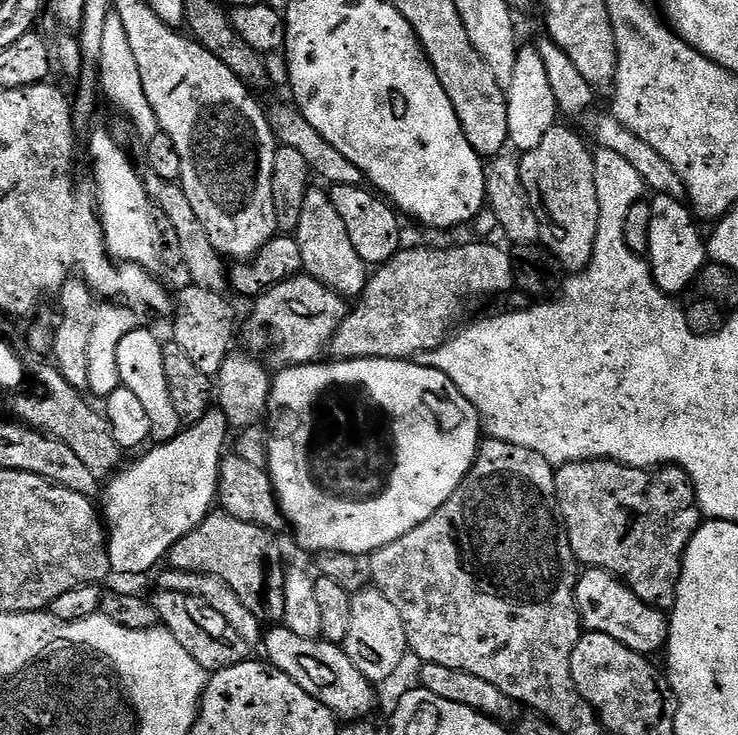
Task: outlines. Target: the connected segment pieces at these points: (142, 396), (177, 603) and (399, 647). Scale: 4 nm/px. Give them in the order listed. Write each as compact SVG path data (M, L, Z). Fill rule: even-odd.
M147 327L135 328L118 346L118 370L120 371L120 383L126 389L134 393L142 401L142 407L150 418L150 437L157 445L175 438L178 433L178 410L174 410L174 402L170 402L170 390L166 386L166 374L162 371L162 351L160 352L160 340L152 332L147 332Z
M163 590L157 593L157 596L151 597L151 601L160 624L174 634L174 638L178 638L182 646L186 646L188 653L204 667L205 672L209 674L220 672L223 668L229 668L249 659L250 645L246 642L246 638L239 636L234 626L230 626L230 622L226 622L226 618L218 614L218 610L206 606L202 598Z
M374 586L355 593L350 606L350 634L346 634L342 647L350 662L362 670L366 679L373 682L390 679L403 666L404 655L410 652L406 626L402 614L398 614L398 606Z

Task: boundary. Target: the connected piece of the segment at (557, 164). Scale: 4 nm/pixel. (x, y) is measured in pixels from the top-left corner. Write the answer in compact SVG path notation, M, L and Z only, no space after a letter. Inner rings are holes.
M560 127L546 130L542 142L519 157L520 173L530 206L534 206L534 214L538 214L543 247L559 258L563 268L575 274L583 272L594 254L594 238L598 238L598 190L594 186L594 152L591 147L588 149L589 141L584 141L572 128Z

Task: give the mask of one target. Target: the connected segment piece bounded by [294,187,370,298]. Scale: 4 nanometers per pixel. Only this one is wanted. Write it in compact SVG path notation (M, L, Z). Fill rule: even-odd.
M313 187L306 194L306 202L302 202L302 218L298 218L294 233L298 250L302 250L303 271L337 292L339 296L359 297L368 284L369 265L365 264L362 258L358 258L358 250L354 250L350 233L346 231L338 210L334 210L331 195L323 187L320 188Z

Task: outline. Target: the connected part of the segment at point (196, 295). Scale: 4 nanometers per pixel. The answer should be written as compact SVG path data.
M187 287L181 290L180 296L178 292L178 311L175 313L176 321L172 324L175 347L182 354L186 354L186 358L190 358L190 362L194 362L194 366L198 366L202 374L214 378L222 370L222 362L233 347L232 339L236 336L236 312L225 293L212 292L208 288Z

